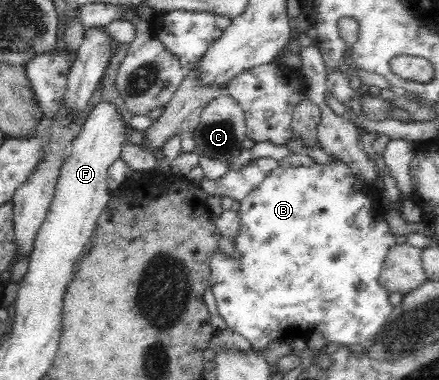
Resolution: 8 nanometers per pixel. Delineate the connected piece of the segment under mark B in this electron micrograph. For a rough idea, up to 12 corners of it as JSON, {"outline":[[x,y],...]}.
{"outline":[[272,170],[211,261],[230,331],[362,344],[396,245],[364,180]]}

